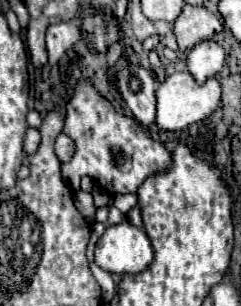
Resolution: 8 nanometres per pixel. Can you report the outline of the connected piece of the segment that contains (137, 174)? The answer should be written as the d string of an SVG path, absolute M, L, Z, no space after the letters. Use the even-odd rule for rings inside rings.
M82 79L74 85L74 95L64 105L64 109L64 133L72 137L76 151L72 161L62 165L62 175L66 181L70 177L74 189L78 179L88 175L108 195L136 193L150 175L170 167L172 155L164 143L144 133L144 129L134 119L118 113L114 105L104 99L88 79Z

